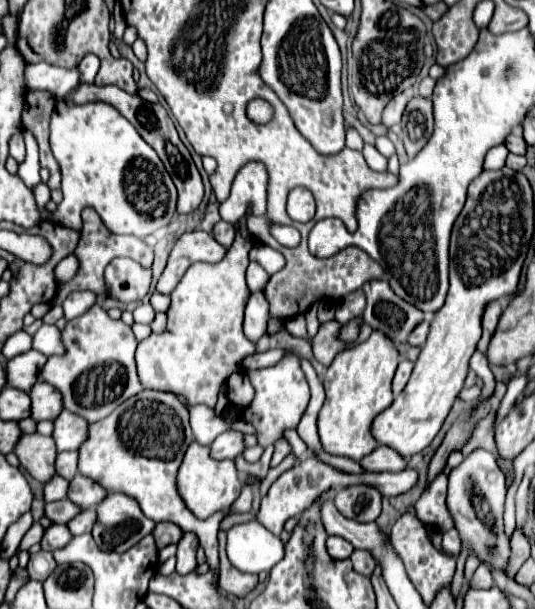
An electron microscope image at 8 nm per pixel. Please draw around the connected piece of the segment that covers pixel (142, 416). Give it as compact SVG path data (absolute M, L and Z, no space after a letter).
M143 390L117 406L107 418L89 424L87 440L79 446L77 470L101 484L107 492L121 492L135 498L137 504L141 504L143 514L153 522L173 522L181 530L195 532L207 556L209 570L219 576L217 532L225 512L217 512L207 520L197 520L175 488L175 476L191 440L193 434L187 406L171 392Z

